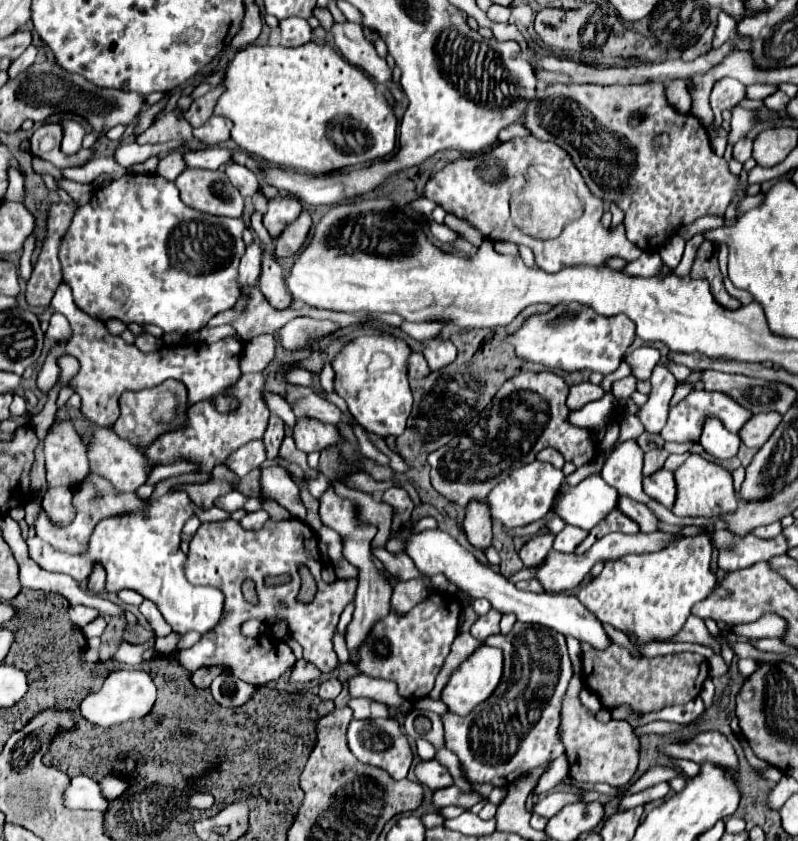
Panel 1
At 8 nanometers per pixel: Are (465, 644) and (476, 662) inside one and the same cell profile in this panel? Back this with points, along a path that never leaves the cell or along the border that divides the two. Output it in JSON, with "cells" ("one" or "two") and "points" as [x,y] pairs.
{"cells":"two","points":[[439,699],[440,692],[443,690],[453,669],[457,669],[459,663],[462,663],[483,643]]}

